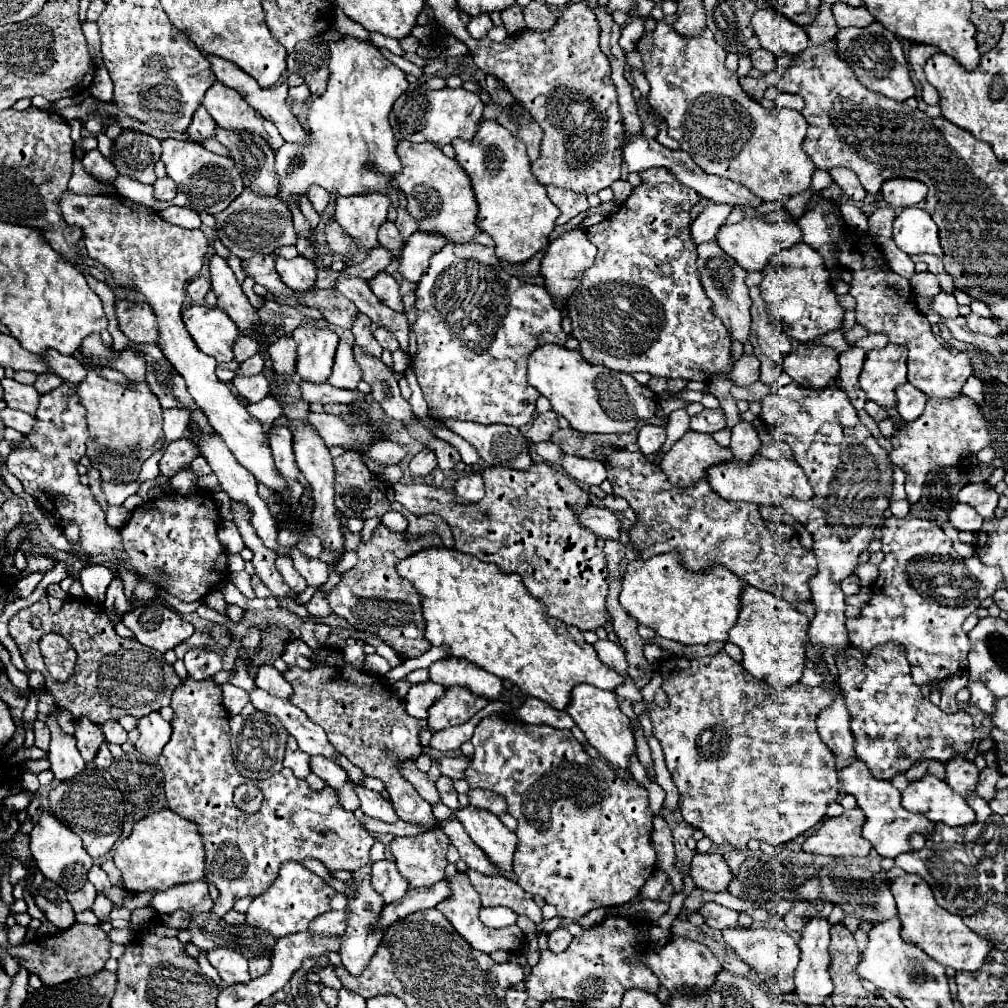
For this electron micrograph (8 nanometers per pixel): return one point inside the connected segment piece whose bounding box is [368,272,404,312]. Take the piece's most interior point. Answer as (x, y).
(383, 285)

